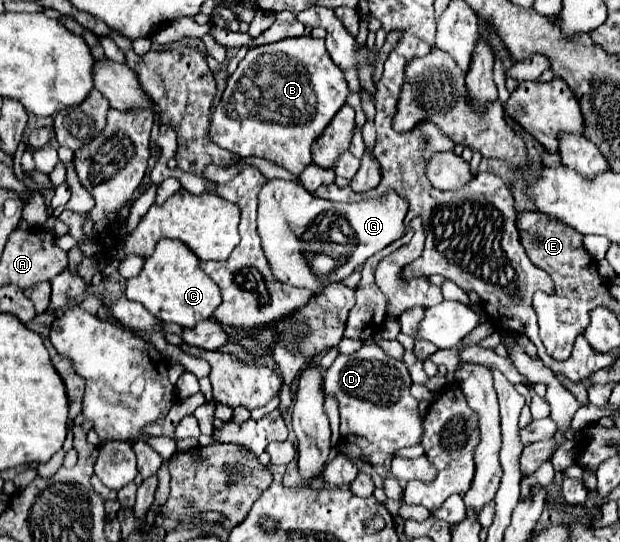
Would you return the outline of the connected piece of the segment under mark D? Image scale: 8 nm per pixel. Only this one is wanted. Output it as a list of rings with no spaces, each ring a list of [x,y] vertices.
[[[364,343],[352,355],[338,355],[324,375],[324,391],[334,397],[340,407],[340,437],[358,445],[364,461],[370,465],[382,465],[386,459],[396,457],[404,447],[418,445],[424,435],[424,419],[418,411],[418,401],[410,393],[412,379],[406,365],[400,359],[388,357],[378,343]]]

